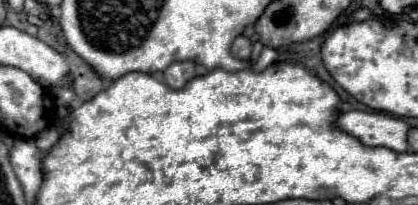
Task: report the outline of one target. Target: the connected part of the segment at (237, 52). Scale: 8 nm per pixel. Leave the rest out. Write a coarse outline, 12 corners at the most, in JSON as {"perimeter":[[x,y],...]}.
{"perimeter":[[238,36],[232,44],[232,54],[240,60],[250,58],[250,40]]}

